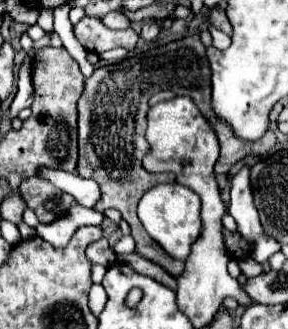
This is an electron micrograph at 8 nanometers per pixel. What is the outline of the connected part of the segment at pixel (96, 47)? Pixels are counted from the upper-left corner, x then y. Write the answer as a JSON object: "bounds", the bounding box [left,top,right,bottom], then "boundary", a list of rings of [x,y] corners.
{"bounds":[74,16,138,54],"boundary":[[[84,16],[74,26],[74,36],[88,52],[96,54],[102,54],[118,46],[134,50],[138,42],[138,34],[134,30],[110,30],[98,16]]]}

